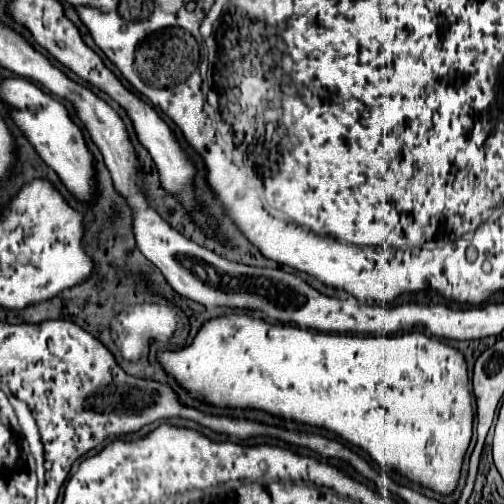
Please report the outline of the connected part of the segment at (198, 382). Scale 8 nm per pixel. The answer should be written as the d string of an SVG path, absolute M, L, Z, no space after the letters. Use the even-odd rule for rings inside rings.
M234 314L234 316L222 316L222 318L206 322L200 328L200 332L196 334L194 344L190 348L178 350L178 352L160 352L158 360L162 362L166 372L170 372L186 390L194 392L204 402L210 402L214 406L258 408L258 410L266 410L270 414L286 418L286 420L294 418L302 424L326 428L326 430L342 436L344 440L364 448L368 452L370 460L388 472L398 470L400 474L404 474L404 476L412 478L414 482L420 482L422 486L428 486L440 494L450 494L456 488L462 458L464 458L464 452L472 438L472 420L474 420L466 362L464 362L464 356L456 348L450 348L444 342L426 336L421 328L402 333L400 336L344 336L340 333L310 332L310 330L302 330L296 326L284 326L284 324L268 324L268 322L252 318L252 316Z

